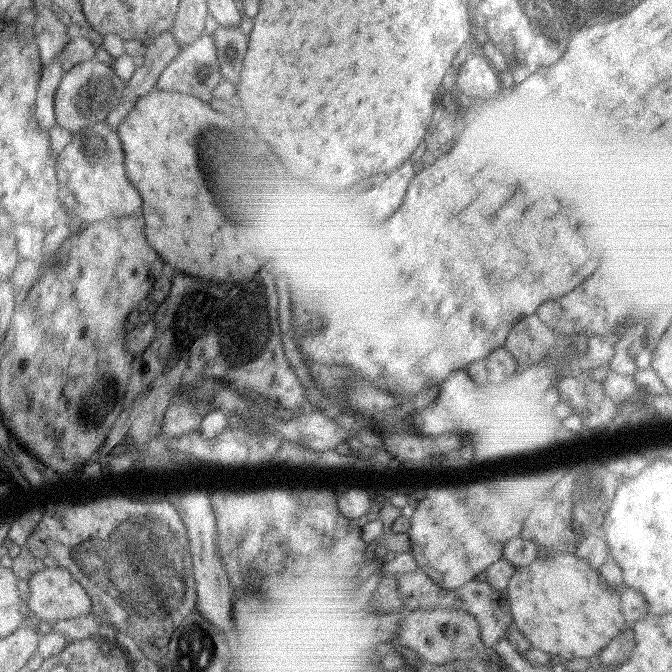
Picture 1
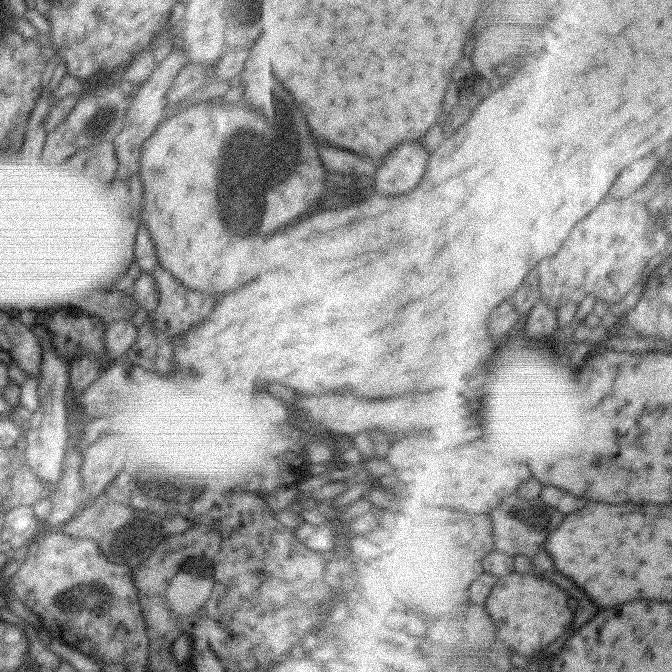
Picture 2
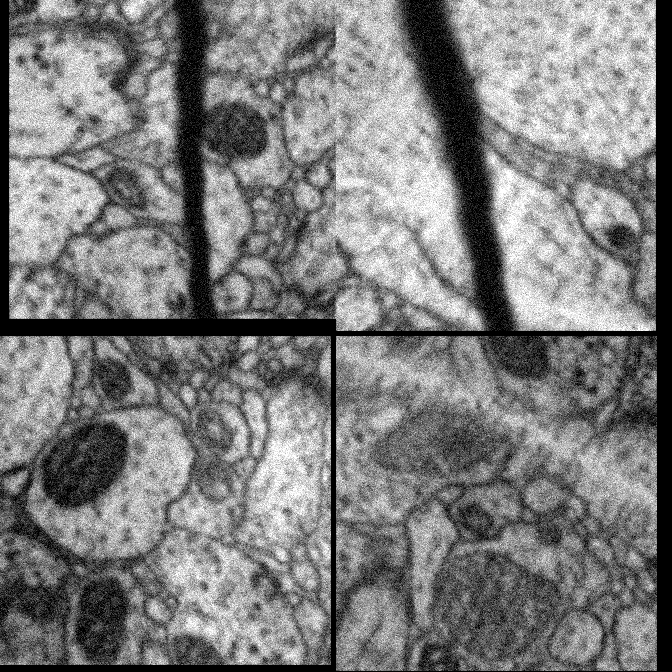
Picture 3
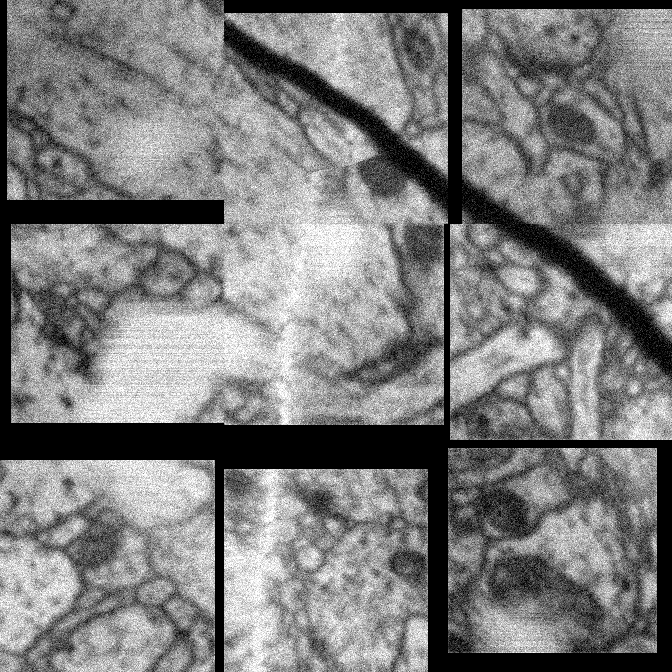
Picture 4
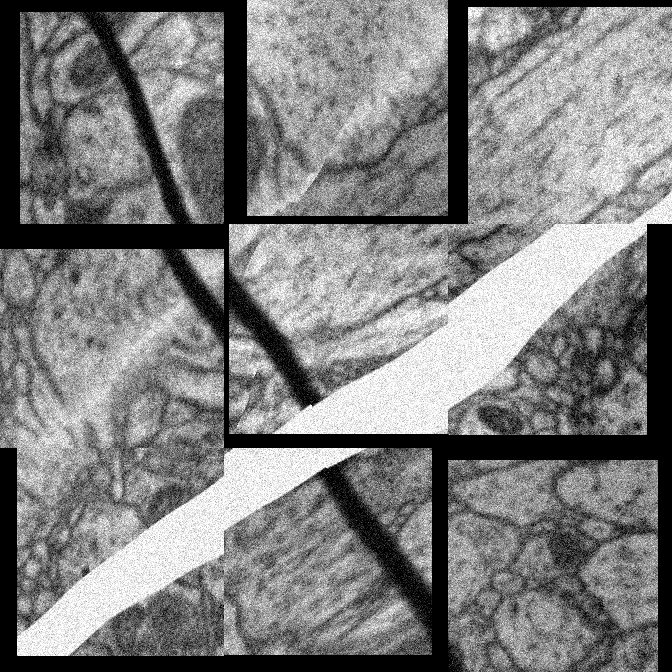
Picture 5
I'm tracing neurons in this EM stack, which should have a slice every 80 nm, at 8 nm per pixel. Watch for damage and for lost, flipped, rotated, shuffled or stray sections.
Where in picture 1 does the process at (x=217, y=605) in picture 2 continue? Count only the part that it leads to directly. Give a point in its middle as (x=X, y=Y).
(x=285, y=527)

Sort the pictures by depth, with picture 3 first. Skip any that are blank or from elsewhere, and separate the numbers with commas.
3, 1, 5, 4, 2

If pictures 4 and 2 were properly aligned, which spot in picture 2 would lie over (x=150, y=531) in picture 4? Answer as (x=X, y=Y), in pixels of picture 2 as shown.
(x=498, y=513)

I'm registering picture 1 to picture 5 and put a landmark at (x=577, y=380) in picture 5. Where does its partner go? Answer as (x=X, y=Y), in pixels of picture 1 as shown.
(x=597, y=392)

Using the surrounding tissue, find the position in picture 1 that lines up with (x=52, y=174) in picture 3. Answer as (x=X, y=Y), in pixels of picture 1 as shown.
(x=664, y=489)

